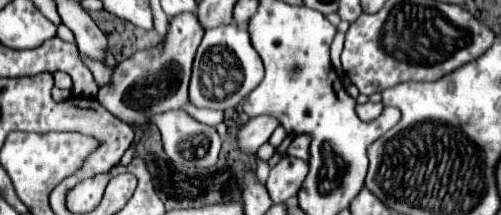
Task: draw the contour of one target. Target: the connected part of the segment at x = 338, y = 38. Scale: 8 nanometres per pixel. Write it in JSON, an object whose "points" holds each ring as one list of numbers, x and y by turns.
{"points":[[337,32,330,46,330,59,333,68,339,75,343,75,340,56,344,47,345,33]]}

